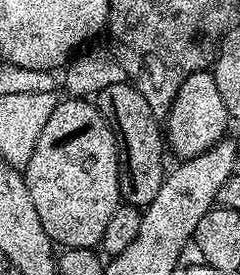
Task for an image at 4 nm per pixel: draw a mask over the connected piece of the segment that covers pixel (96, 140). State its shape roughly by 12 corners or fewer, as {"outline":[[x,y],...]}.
{"outline":[[90,99],[58,101],[23,180],[52,242],[102,245],[119,144]]}

